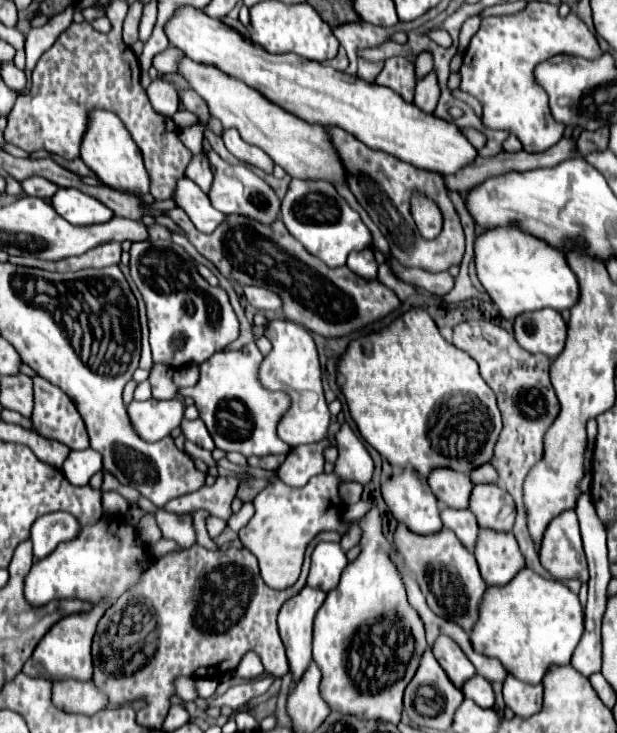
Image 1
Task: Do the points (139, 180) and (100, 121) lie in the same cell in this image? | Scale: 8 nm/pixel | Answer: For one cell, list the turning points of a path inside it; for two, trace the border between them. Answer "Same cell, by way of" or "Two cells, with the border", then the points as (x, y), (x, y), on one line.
Same cell, by way of (137, 180)

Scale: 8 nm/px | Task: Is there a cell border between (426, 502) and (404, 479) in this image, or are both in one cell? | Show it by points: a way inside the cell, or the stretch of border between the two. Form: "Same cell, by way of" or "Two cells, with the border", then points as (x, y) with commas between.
Same cell, by way of (412, 493)

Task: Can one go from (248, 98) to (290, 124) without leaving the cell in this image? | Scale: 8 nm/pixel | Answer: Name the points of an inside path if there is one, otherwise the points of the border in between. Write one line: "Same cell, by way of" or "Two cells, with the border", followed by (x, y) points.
Same cell, by way of (265, 118)

